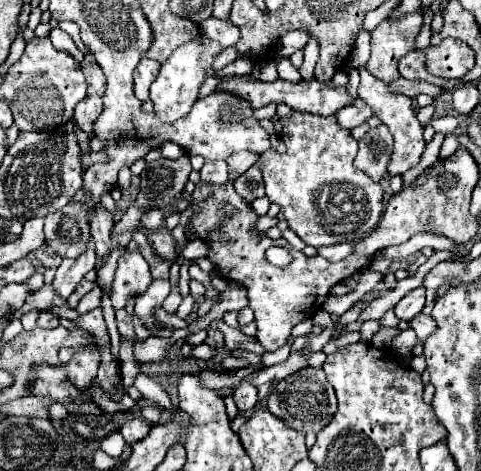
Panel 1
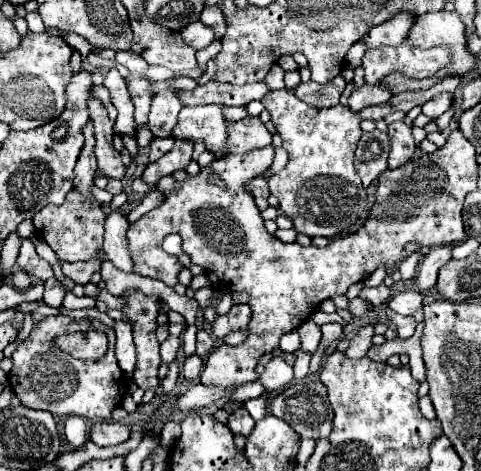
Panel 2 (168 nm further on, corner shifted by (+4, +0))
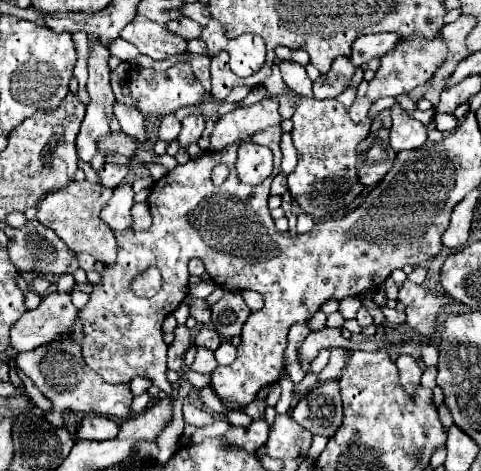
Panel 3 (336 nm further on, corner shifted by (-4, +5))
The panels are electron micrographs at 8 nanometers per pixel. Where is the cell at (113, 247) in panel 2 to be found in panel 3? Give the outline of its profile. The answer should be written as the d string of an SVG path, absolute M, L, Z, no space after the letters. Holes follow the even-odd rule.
M122 182L114 188L112 198L100 212L100 218L112 228L112 230L128 230L132 226L130 208L134 204L134 192L130 182Z

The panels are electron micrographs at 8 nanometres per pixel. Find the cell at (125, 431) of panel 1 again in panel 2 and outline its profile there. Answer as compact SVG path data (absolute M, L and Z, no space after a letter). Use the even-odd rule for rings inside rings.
M96 423L90 429L90 441L94 441L100 447L120 445L128 441L128 437L130 437L130 429L122 423Z

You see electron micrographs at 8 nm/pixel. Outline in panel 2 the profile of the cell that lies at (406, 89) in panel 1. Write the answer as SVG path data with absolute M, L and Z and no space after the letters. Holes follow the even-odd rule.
M364 85L362 89L352 91L352 95L348 99L348 107L358 111L368 105L380 105L380 103L388 101L390 97L392 97L392 91L384 85Z

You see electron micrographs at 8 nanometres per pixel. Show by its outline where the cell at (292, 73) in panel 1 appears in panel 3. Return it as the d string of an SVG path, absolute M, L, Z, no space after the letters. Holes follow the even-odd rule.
M282 60L280 62L280 72L282 72L282 80L286 82L286 86L294 92L298 92L300 96L314 96L312 94L312 80L308 78L304 66L292 62L292 60Z

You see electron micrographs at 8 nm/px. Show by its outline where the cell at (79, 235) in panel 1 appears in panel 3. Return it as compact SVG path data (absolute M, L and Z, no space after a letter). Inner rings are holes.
M88 180L84 182L70 182L70 186L64 186L64 190L48 192L46 198L38 204L38 220L52 228L74 252L88 252L96 260L104 264L112 264L116 260L116 238L114 232L100 220L100 210L110 200L112 190L92 184Z

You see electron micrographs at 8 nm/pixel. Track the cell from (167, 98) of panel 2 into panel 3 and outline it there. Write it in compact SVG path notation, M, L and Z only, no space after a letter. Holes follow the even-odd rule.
M166 114L160 122L158 138L164 140L164 142L172 142L174 138L178 138L178 134L180 134L180 122L176 120L174 114Z

